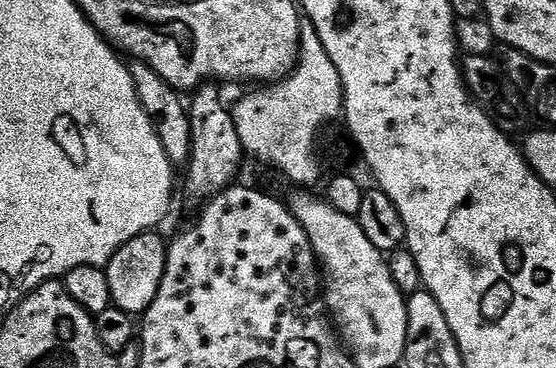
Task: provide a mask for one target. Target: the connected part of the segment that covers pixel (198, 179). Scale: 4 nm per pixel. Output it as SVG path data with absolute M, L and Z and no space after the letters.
M205 83L197 88L189 104L189 119L192 124L192 156L187 167L187 186L190 194L199 202L216 197L232 185L245 158L237 127L228 105L224 104L220 87L216 83Z

